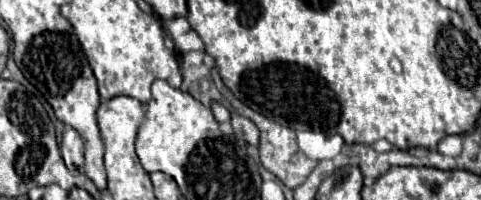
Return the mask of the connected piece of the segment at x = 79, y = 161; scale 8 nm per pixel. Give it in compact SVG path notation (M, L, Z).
M66 127L64 135L62 135L60 149L62 149L64 157L68 157L76 165L76 169L82 171L82 167L84 167L84 143L82 143L82 139L80 139L76 129Z

